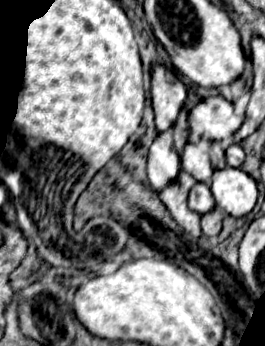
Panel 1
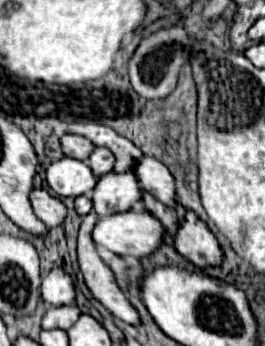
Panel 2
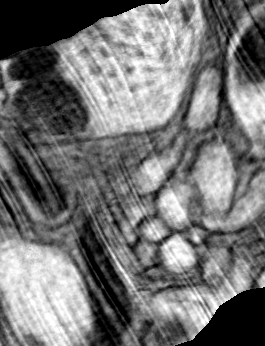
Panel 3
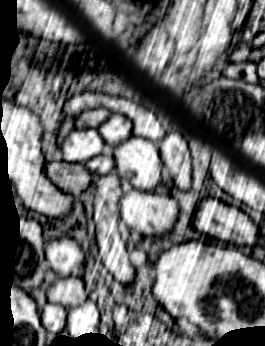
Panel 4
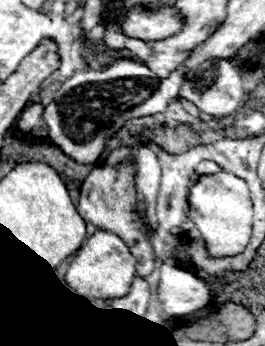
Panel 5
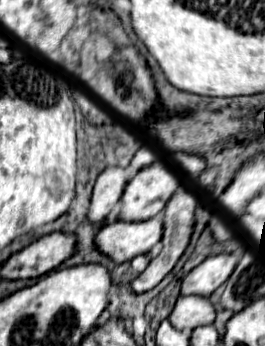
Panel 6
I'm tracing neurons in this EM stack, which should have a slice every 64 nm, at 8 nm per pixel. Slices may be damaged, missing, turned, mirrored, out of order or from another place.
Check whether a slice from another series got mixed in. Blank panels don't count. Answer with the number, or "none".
5

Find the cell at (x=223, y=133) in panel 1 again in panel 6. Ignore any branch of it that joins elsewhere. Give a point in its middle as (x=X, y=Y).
(x=121, y=241)

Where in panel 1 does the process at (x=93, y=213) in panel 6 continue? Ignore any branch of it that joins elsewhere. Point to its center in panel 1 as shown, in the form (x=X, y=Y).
(x=163, y=165)

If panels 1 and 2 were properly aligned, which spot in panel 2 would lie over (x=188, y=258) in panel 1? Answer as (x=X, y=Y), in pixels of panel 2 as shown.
(x=74, y=99)

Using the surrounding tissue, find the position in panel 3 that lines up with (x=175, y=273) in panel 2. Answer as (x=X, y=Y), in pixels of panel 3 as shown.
(x=232, y=127)

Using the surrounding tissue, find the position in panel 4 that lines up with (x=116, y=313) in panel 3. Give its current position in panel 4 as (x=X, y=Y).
(x=43, y=60)

